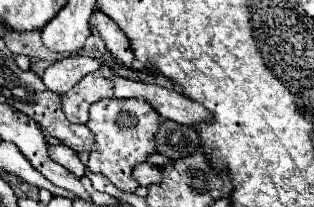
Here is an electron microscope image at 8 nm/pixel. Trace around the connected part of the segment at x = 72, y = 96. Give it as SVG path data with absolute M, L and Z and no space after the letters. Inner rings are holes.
M91 72L83 80L79 80L79 84L75 84L69 92L61 94L61 106L71 122L87 124L89 106L97 100L111 96L113 96L113 86L109 84L109 80L105 80L101 72Z

